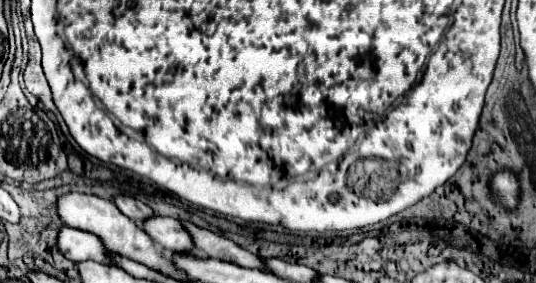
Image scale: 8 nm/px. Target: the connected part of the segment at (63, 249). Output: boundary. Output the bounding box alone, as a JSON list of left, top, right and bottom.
[58,227,110,263]

